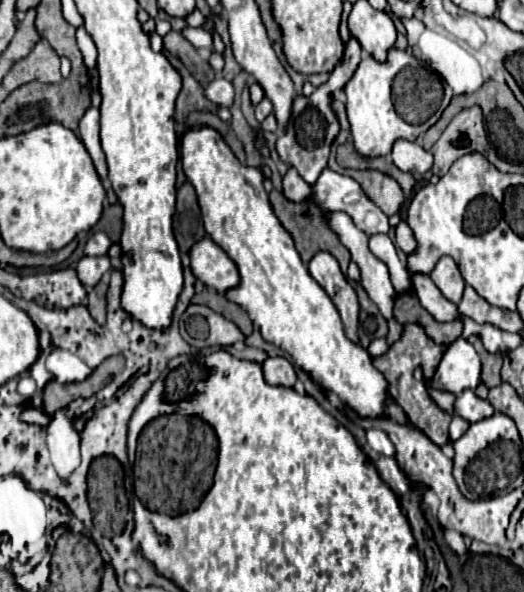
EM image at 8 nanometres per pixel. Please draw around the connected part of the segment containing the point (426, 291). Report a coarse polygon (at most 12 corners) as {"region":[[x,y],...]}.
{"region":[[413,274],[413,290],[421,306],[437,322],[459,320],[455,302],[449,302],[433,280]]}

